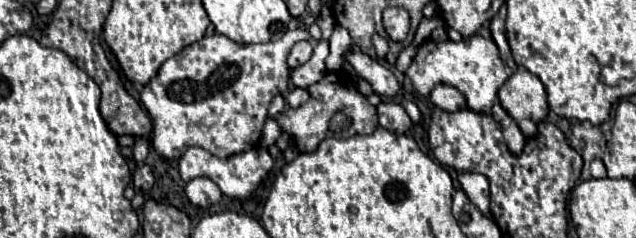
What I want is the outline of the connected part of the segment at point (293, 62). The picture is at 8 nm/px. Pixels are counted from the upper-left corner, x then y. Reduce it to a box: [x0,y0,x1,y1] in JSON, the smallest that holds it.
[288,40,314,68]

